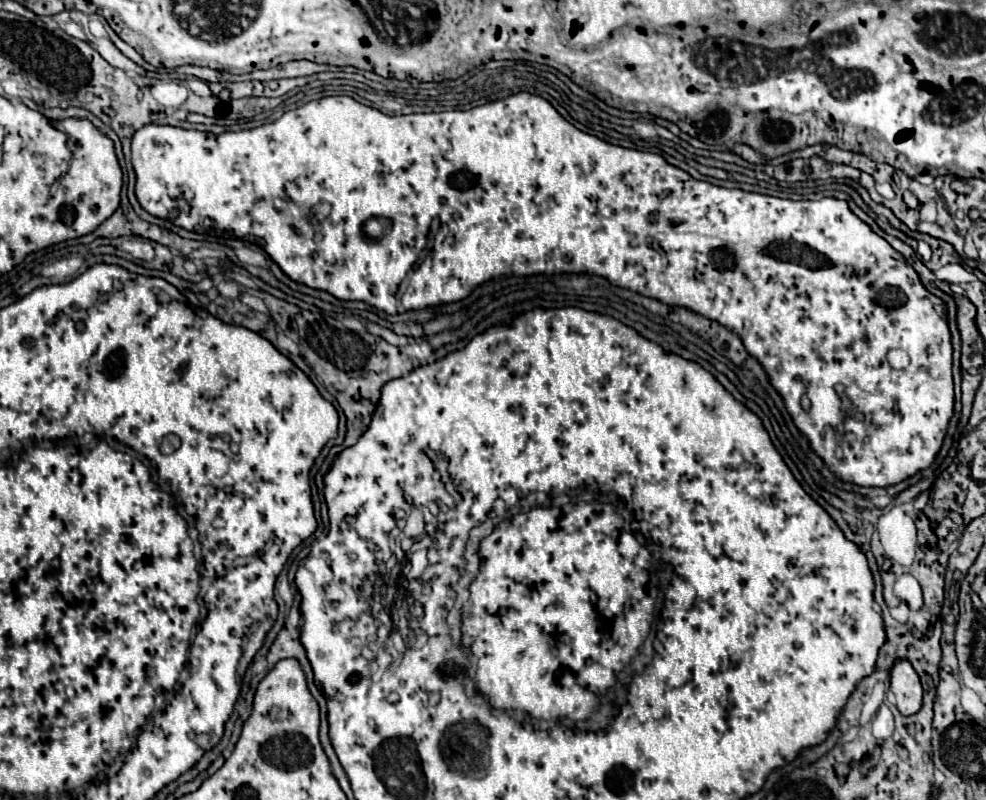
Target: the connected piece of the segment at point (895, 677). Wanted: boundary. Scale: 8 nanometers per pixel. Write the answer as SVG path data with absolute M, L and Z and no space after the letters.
M897 658L889 672L891 692L895 696L895 706L901 714L911 716L921 708L923 700L923 688L919 682L919 676L911 662L905 658Z

